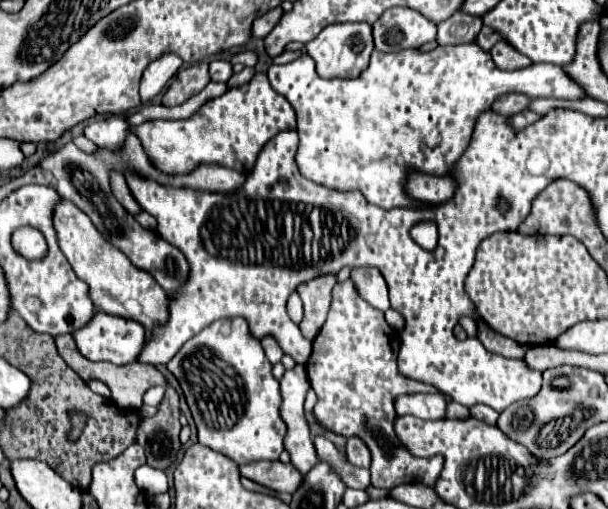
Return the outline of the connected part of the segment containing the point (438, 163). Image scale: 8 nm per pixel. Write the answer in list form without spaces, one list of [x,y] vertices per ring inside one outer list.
[[[456,44],[456,46],[436,46],[432,52],[418,52],[418,50],[400,50],[400,52],[392,52],[392,54],[384,54],[384,52],[378,52],[374,50],[372,52],[372,60],[370,60],[370,66],[358,76],[358,78],[348,78],[348,80],[340,80],[340,78],[334,78],[334,80],[324,80],[316,74],[314,70],[314,60],[304,54],[302,58],[294,60],[294,62],[288,62],[288,64],[282,64],[282,66],[270,66],[268,70],[268,80],[272,84],[272,88],[282,94],[294,108],[296,112],[296,132],[300,136],[300,142],[298,142],[298,152],[296,152],[296,164],[298,164],[298,170],[304,178],[316,182],[316,184],[322,184],[326,188],[332,188],[332,190],[360,190],[368,202],[380,206],[380,208],[396,208],[396,206],[426,206],[426,204],[420,204],[420,202],[414,202],[406,196],[404,192],[404,184],[406,184],[406,174],[408,170],[420,170],[420,172],[426,172],[426,174],[434,174],[434,176],[446,176],[448,170],[452,168],[452,164],[462,156],[464,148],[468,146],[468,140],[472,136],[472,128],[474,128],[474,120],[480,112],[488,110],[492,106],[492,102],[502,96],[502,94],[510,94],[510,92],[516,92],[516,94],[526,94],[530,98],[538,98],[538,96],[548,96],[548,98],[566,98],[566,100],[574,100],[574,98],[584,98],[584,90],[580,86],[576,86],[576,82],[572,82],[564,70],[560,66],[554,66],[554,64],[530,64],[526,68],[520,68],[520,70],[514,70],[514,72],[504,72],[504,70],[498,70],[494,64],[492,64],[492,58],[488,56],[488,52],[484,52],[478,44]]]

